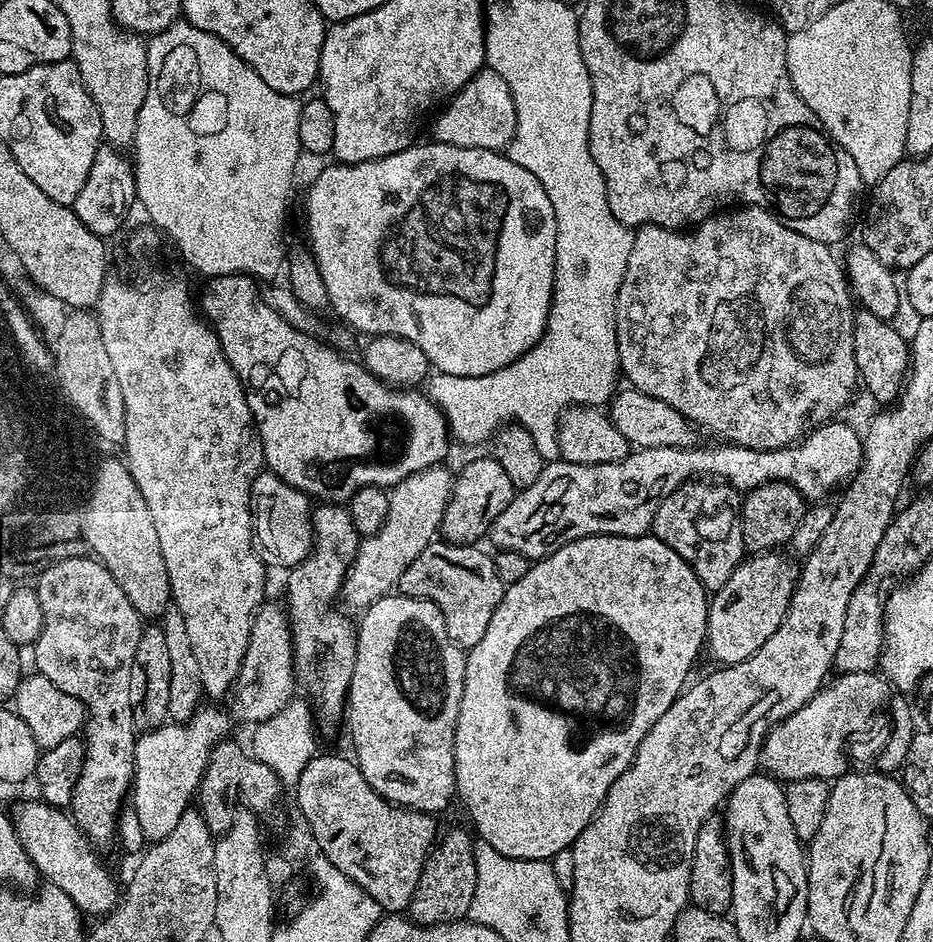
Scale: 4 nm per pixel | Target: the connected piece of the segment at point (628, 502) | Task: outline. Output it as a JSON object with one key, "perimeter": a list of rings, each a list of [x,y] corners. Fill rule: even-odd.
{"perimeter":[[[824,422],[813,427],[799,442],[789,444],[787,448],[774,450],[754,450],[744,448],[741,444],[727,442],[717,443],[717,448],[636,448],[629,451],[625,460],[609,464],[571,464],[565,460],[553,460],[545,463],[542,474],[538,474],[538,482],[529,488],[521,488],[513,495],[510,506],[494,518],[492,529],[487,539],[493,540],[497,549],[506,552],[517,552],[529,562],[541,560],[543,556],[554,554],[562,546],[587,536],[643,536],[654,522],[654,514],[658,514],[658,506],[678,490],[678,486],[697,478],[715,478],[735,488],[741,494],[753,492],[771,480],[781,480],[802,493],[805,501],[820,502],[860,470],[860,462],[864,459],[864,446],[861,433],[855,432],[848,424]]]}

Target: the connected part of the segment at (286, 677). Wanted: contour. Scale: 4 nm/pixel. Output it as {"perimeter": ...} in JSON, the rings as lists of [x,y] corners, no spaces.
{"perimeter":[[[271,602],[260,605],[250,630],[250,642],[242,658],[240,672],[236,675],[234,697],[236,712],[244,720],[259,722],[278,714],[293,699],[294,677],[292,674],[292,629],[287,611]]]}

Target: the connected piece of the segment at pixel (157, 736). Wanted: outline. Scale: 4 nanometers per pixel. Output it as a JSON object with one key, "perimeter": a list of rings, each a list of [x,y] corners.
{"perimeter":[[[201,706],[184,724],[167,722],[152,732],[141,732],[136,738],[136,776],[132,779],[130,808],[136,812],[145,841],[155,842],[166,838],[174,826],[178,826],[178,818],[193,803],[197,795],[200,779],[208,765],[208,754],[217,743],[229,735],[228,716],[220,708]]]}

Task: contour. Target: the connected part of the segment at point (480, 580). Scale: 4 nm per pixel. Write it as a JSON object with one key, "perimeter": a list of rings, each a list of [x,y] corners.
{"perimeter":[[[433,542],[418,554],[418,558],[414,558],[414,562],[410,562],[410,566],[406,566],[406,570],[402,570],[398,592],[402,596],[434,602],[434,606],[442,610],[450,638],[454,638],[459,648],[467,650],[482,642],[482,634],[486,634],[486,626],[490,626],[490,618],[494,618],[494,610],[498,610],[498,602],[502,602],[505,587],[502,578],[498,578],[495,559],[487,556],[480,546]]]}

